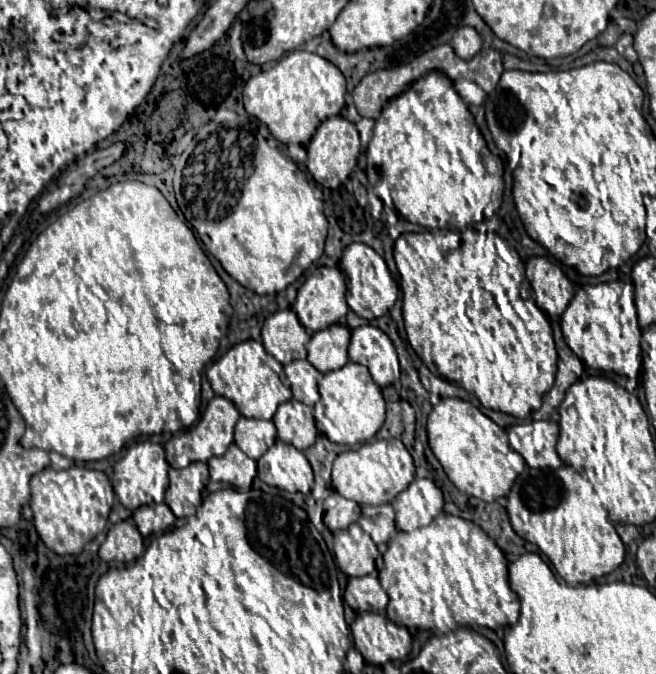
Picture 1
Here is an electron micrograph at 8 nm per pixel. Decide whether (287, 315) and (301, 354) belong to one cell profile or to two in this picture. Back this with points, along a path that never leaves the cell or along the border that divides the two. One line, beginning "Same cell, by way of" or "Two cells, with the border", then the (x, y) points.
Same cell, by way of (296, 334)

